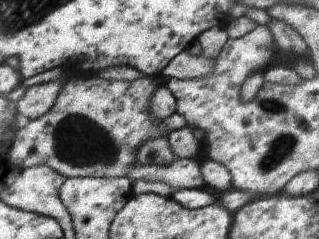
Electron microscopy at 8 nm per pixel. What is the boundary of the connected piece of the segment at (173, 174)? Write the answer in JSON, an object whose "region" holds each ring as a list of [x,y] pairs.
{"region":[[[176,159],[167,166],[147,166],[136,161],[127,178],[132,183],[138,180],[163,182],[175,191],[207,188],[201,176],[201,166],[194,159]]]}

